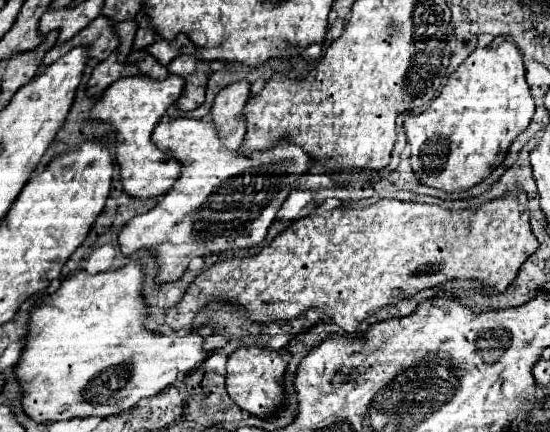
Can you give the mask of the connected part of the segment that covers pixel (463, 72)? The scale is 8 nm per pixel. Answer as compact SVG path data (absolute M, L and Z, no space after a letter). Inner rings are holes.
M504 41L496 51L474 49L474 53L448 77L442 93L420 115L406 115L404 133L412 147L410 167L422 185L442 189L446 193L466 191L484 181L506 157L512 141L528 127L534 115L534 99L526 83L526 69L518 47Z

